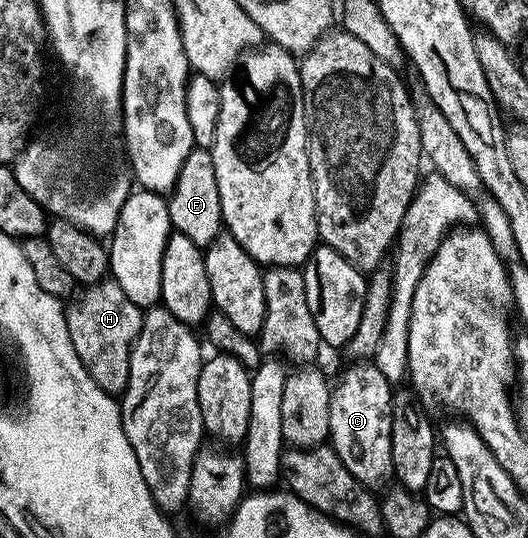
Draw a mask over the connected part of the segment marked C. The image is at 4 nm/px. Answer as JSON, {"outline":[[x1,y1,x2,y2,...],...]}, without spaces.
{"outline":[[358,360,342,374,342,379,332,386,330,396,330,437,329,445,339,454,344,467,360,482,369,488,385,487,391,481,394,465,392,464,392,404,394,390,392,383,384,380,384,372,374,366,373,361]]}

